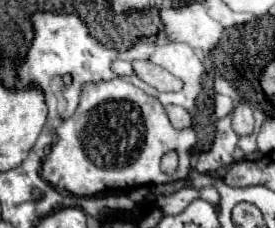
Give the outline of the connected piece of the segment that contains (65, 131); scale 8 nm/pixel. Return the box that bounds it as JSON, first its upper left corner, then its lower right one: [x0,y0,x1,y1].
[41,77,195,197]

